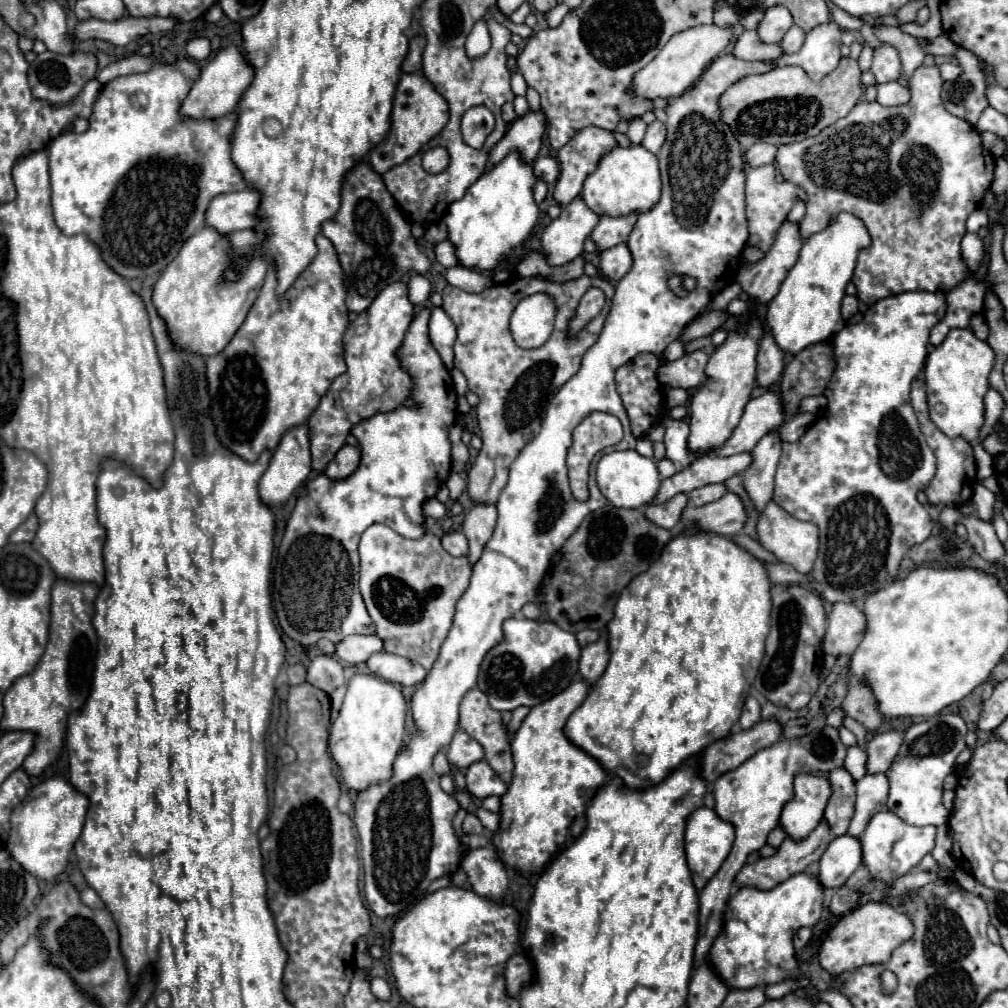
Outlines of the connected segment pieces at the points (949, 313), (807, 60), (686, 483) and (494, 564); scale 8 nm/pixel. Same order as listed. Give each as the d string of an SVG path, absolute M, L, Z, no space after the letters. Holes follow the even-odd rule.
M966 279L946 295L946 315L930 331L930 343L940 345L950 329L966 329L970 317L984 307L984 281Z
M824 23L814 27L804 41L804 47L798 53L782 55L766 63L772 67L796 65L806 71L812 81L820 81L824 75L834 71L840 61L840 27L836 23Z
M740 453L732 457L716 457L716 455L702 455L692 461L686 469L678 471L676 475L662 479L662 485L652 503L660 505L672 499L676 493L688 493L692 489L724 483L728 477L744 471L752 463L750 453Z
M722 55L714 59L704 75L696 81L692 89L682 93L680 97L674 97L666 107L666 127L668 137L658 151L658 163L662 173L662 197L660 201L646 213L638 215L638 221L628 237L628 249L632 253L632 269L620 279L616 287L616 295L612 299L612 309L606 317L604 329L598 337L598 341L586 351L582 359L580 371L564 385L560 391L552 397L548 403L546 415L542 419L540 433L520 451L516 461L510 465L510 479L506 487L502 489L496 509L498 509L498 521L494 527L494 535L484 547L484 553L480 561L472 567L470 585L456 603L456 615L454 625L440 649L440 655L422 681L422 685L412 695L410 707L416 721L416 732L406 747L400 751L400 755L394 761L394 775L382 783L372 785L370 789L362 791L358 795L358 803L354 803L354 825L358 829L360 837L360 859L364 867L364 895L370 905L370 909L378 917L396 915L400 911L410 909L416 905L422 895L426 895L428 885L434 879L452 875L464 857L466 851L488 847L490 839L484 835L456 835L454 831L454 817L460 809L454 797L442 791L438 777L432 773L432 757L436 751L450 744L460 719L460 701L466 691L476 687L476 677L480 663L488 649L492 649L502 639L502 623L506 617L514 617L528 601L536 601L538 585L542 583L542 577L546 569L550 567L552 555L566 543L566 539L578 529L578 525L588 517L594 509L606 507L606 497L598 491L596 485L590 485L590 497L586 501L578 501L572 495L570 483L568 483L568 467L566 467L566 451L572 443L572 431L592 411L606 411L614 413L622 425L624 425L624 441L620 443L620 449L632 449L636 445L636 437L630 431L630 421L624 411L622 399L614 385L614 373L618 367L628 363L632 357L640 353L652 353L660 357L660 353L678 339L680 331L700 315L700 311L706 307L706 303L712 299L714 293L722 291L726 285L730 285L738 275L738 257L742 253L742 247L748 239L748 225L746 225L746 203L744 203L744 161L742 161L742 149L738 141L734 139L728 125L720 121L718 111L718 97L738 79L754 73L766 73L772 69L770 65L762 61L742 61L734 55ZM680 271L702 271L702 275L696 279L696 287L688 293L688 297L676 297L668 289L668 277L672 273Z

